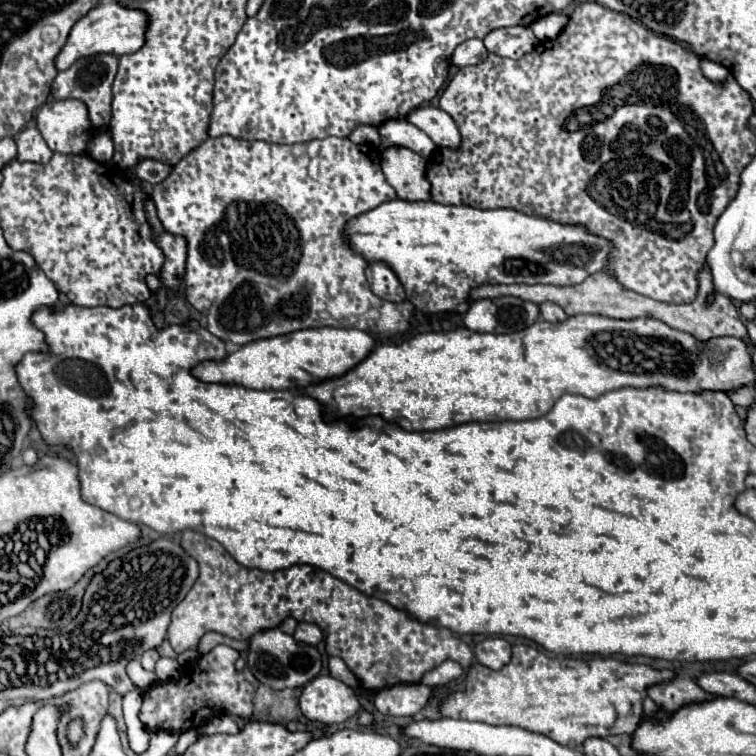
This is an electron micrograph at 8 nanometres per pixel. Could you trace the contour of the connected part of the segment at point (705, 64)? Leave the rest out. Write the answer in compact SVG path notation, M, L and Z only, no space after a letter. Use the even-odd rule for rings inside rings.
M704 59L700 63L700 67L702 67L704 77L710 79L712 83L718 83L720 85L720 83L724 83L728 79L728 69L724 69L724 65L720 65L720 63L714 63L714 61Z

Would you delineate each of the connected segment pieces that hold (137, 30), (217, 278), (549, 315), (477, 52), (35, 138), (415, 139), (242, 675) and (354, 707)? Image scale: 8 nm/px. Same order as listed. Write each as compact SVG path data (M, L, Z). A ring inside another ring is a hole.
M108 1L108 3L102 3L102 5L94 7L70 31L70 37L68 37L64 49L60 51L58 59L56 59L58 71L68 69L80 57L88 57L88 55L96 55L96 53L112 53L112 55L118 55L118 57L136 53L146 43L148 23L150 23L150 17L148 17L146 11L128 9L128 7L122 7L116 1Z
M218 137L218 139L206 139L198 149L190 151L186 157L182 157L172 173L158 185L152 187L150 199L156 205L158 219L164 227L166 233L180 235L186 239L188 245L188 259L186 259L186 297L190 305L204 313L208 319L208 331L216 335L222 341L232 341L236 345L246 345L254 339L264 339L264 337L274 337L274 335L284 335L292 333L298 329L308 329L308 327L354 327L362 331L372 331L384 337L394 337L398 333L404 333L410 325L414 305L410 301L402 301L400 305L384 301L376 297L370 291L370 285L366 281L364 269L368 261L352 251L348 235L346 235L346 223L366 211L376 209L378 205L386 201L396 199L396 191L390 187L386 181L382 167L380 167L380 151L372 145L352 145L348 139L340 137L326 137L326 139L314 139L308 143L296 143L296 145L276 145L276 143L266 143L266 141L244 141L244 139L234 139L234 137Z
M540 303L540 315L542 315L542 319L546 319L550 323L558 323L558 321L566 319L566 313L556 303Z
M468 39L462 45L456 47L452 53L452 65L466 67L466 65L476 65L482 63L488 57L488 49L484 47L482 39Z
M26 127L18 137L16 137L16 147L18 147L18 161L30 161L30 163L48 163L52 157L50 147L46 145L44 137L36 127Z
M390 119L386 123L382 123L378 127L380 131L380 149L388 149L388 147L406 147L418 155L422 155L424 159L428 159L436 145L434 141L420 131L416 125L412 125L410 121L404 119Z
M216 645L204 657L192 663L192 673L184 673L178 681L156 683L144 691L144 703L140 711L142 723L150 731L174 731L182 733L188 729L198 729L208 723L214 715L230 713L248 721L254 711L254 693L258 689L258 679L248 671L238 671L234 667L238 651L228 645Z
M320 675L304 685L300 709L306 719L332 725L356 715L360 711L360 703L354 689L330 675Z

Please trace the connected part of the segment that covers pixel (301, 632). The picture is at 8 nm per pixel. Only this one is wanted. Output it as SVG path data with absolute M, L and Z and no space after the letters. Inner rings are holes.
M298 623L294 639L300 643L310 643L310 645L318 645L322 639L322 631L318 625L314 623Z

